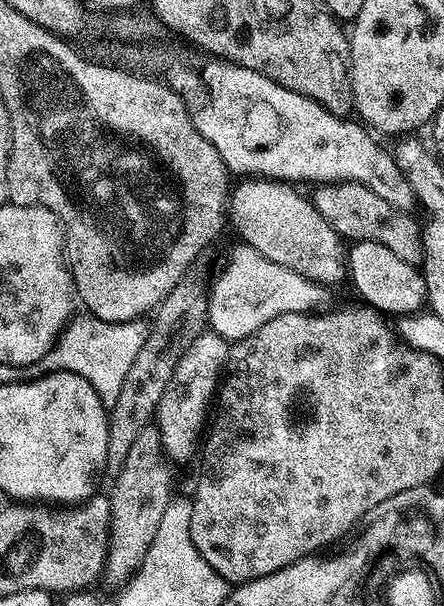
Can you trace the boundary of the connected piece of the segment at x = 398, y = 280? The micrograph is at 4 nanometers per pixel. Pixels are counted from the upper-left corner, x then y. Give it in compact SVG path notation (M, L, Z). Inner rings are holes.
M374 241L353 242L346 251L346 275L352 287L377 312L399 317L413 314L425 306L428 294L421 268L390 253L386 245ZM377 307L377 308L374 308Z

